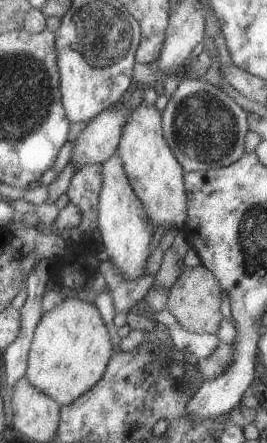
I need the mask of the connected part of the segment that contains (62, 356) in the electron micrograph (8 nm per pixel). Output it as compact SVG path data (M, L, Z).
M76 297L64 298L52 310L44 312L35 327L26 375L38 390L53 397L61 406L68 405L102 379L113 354L110 331L96 304Z

